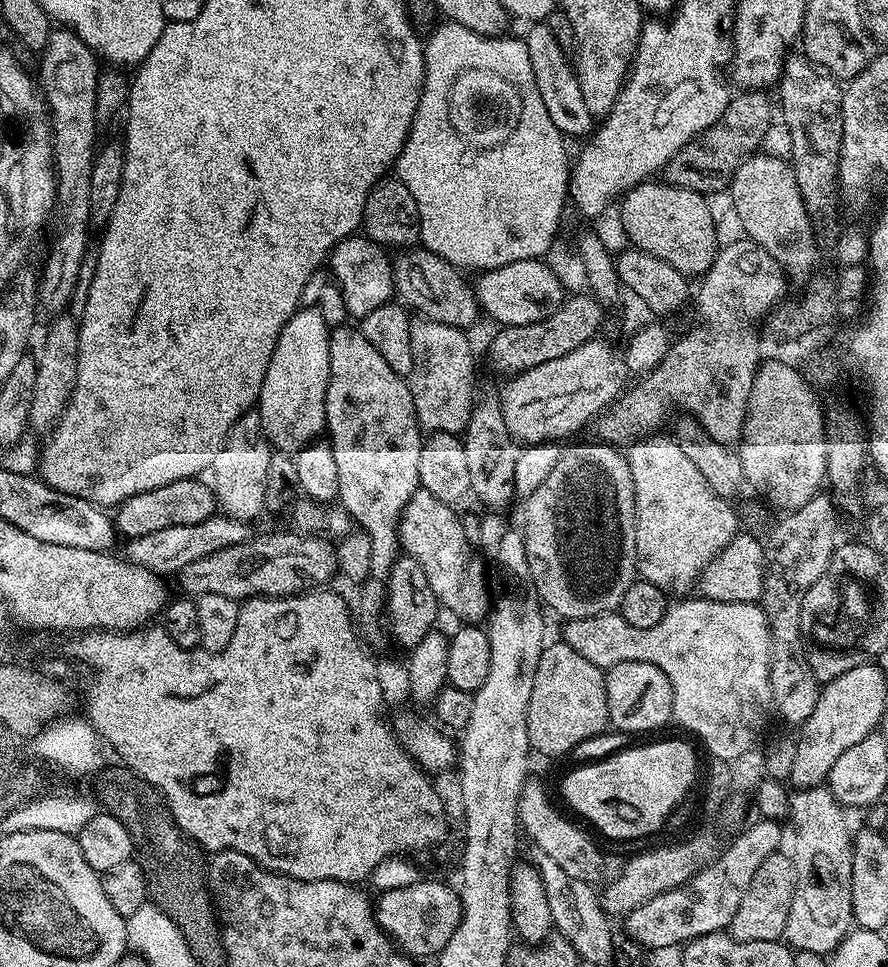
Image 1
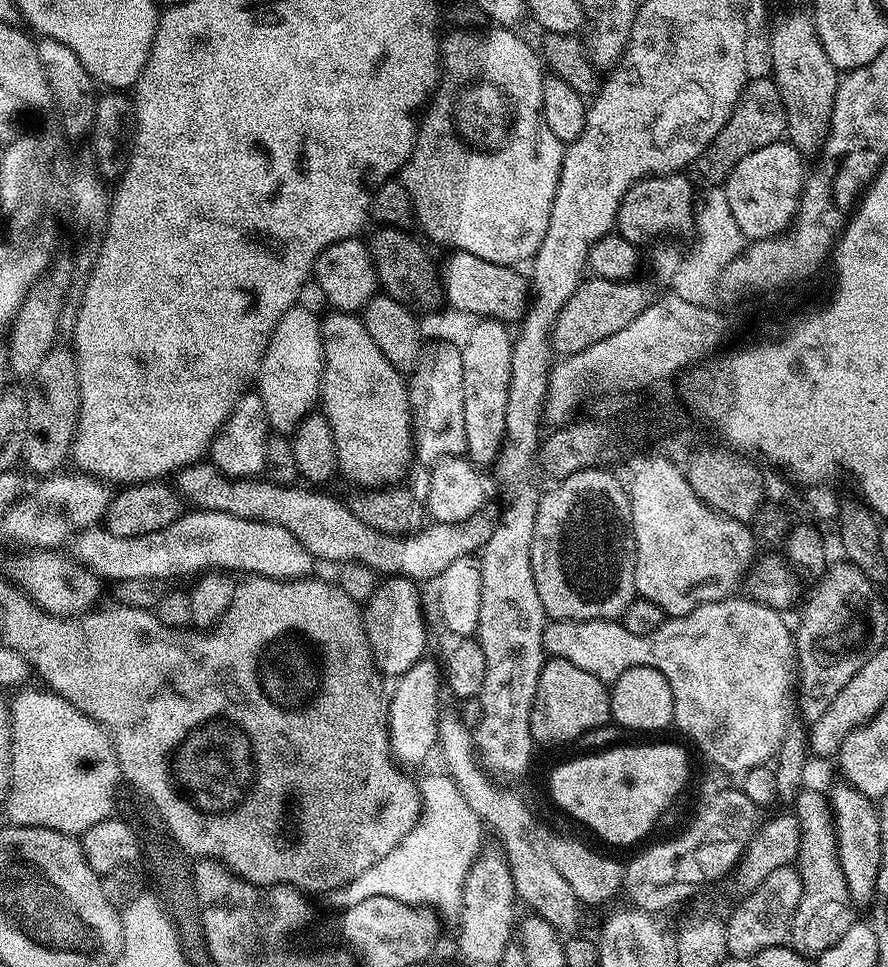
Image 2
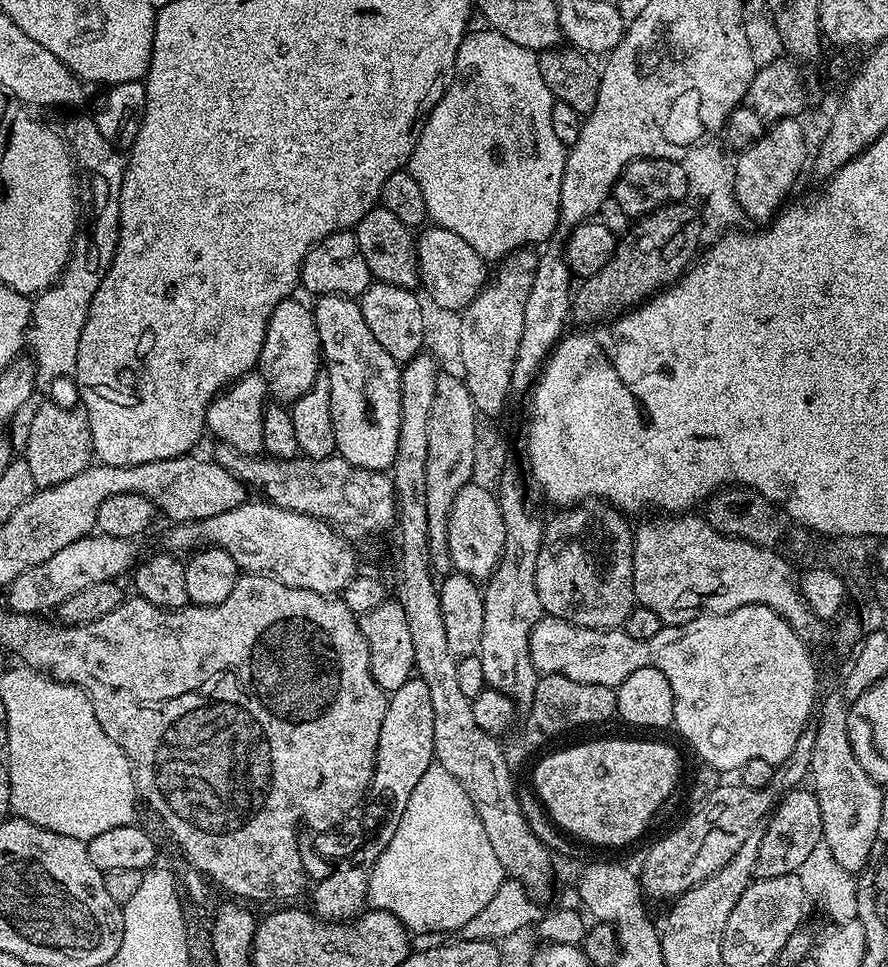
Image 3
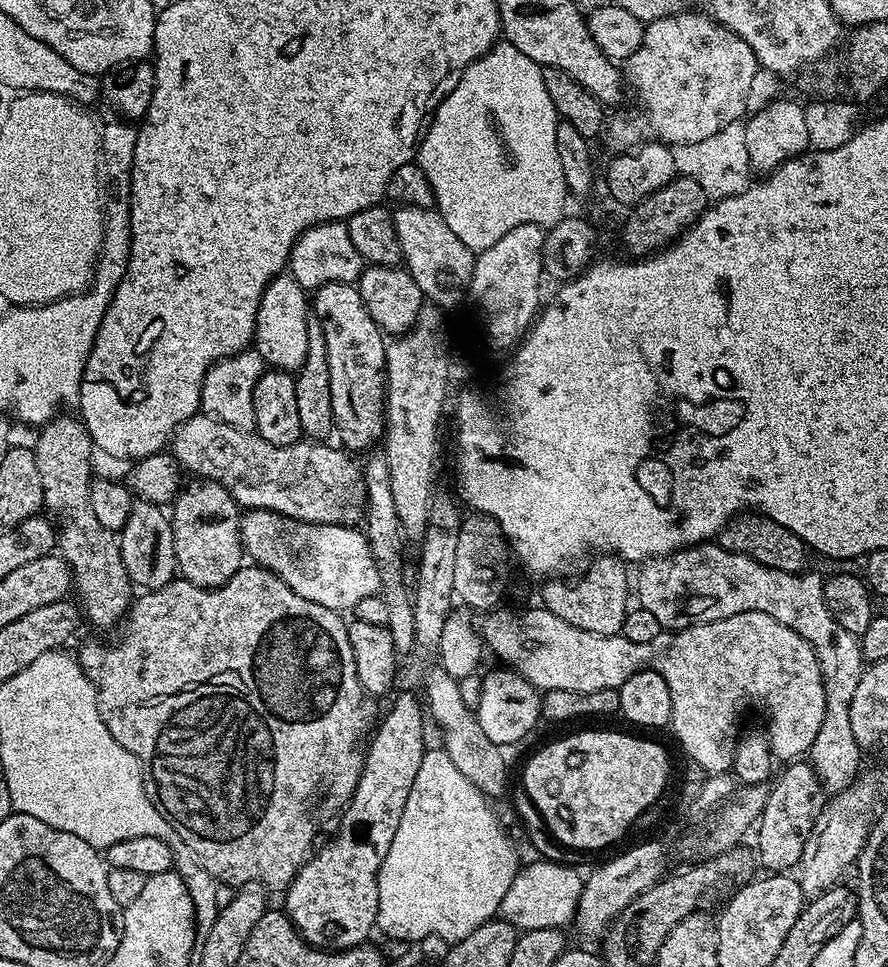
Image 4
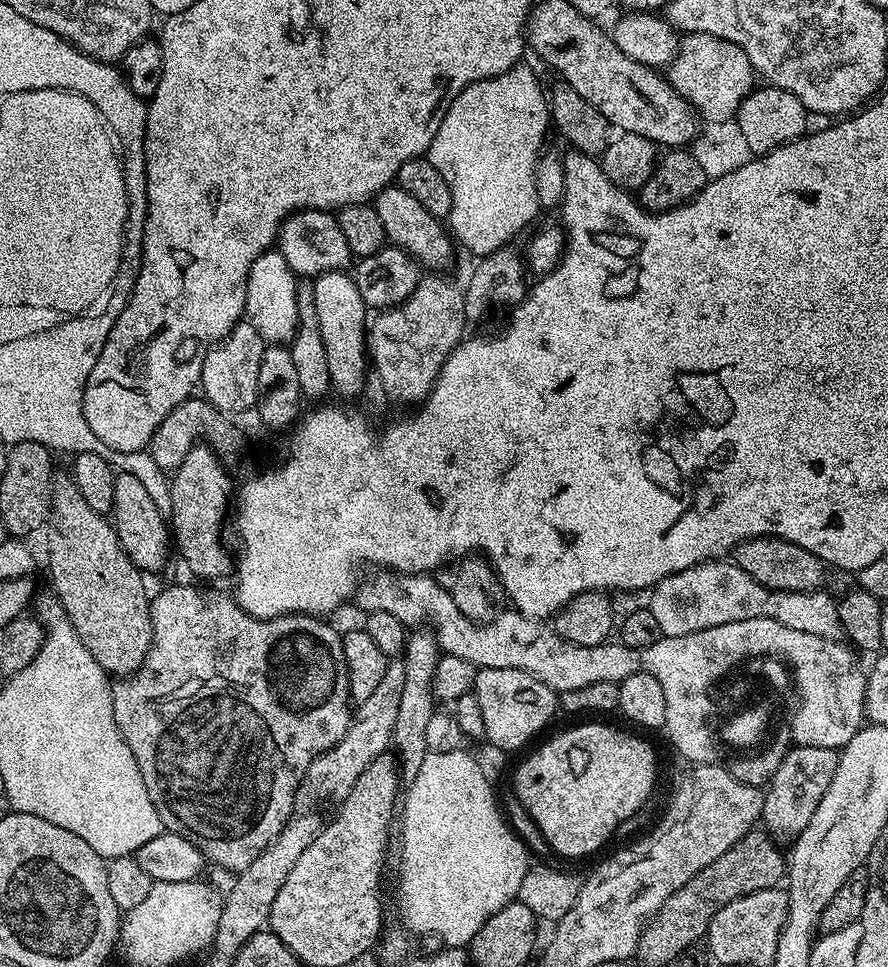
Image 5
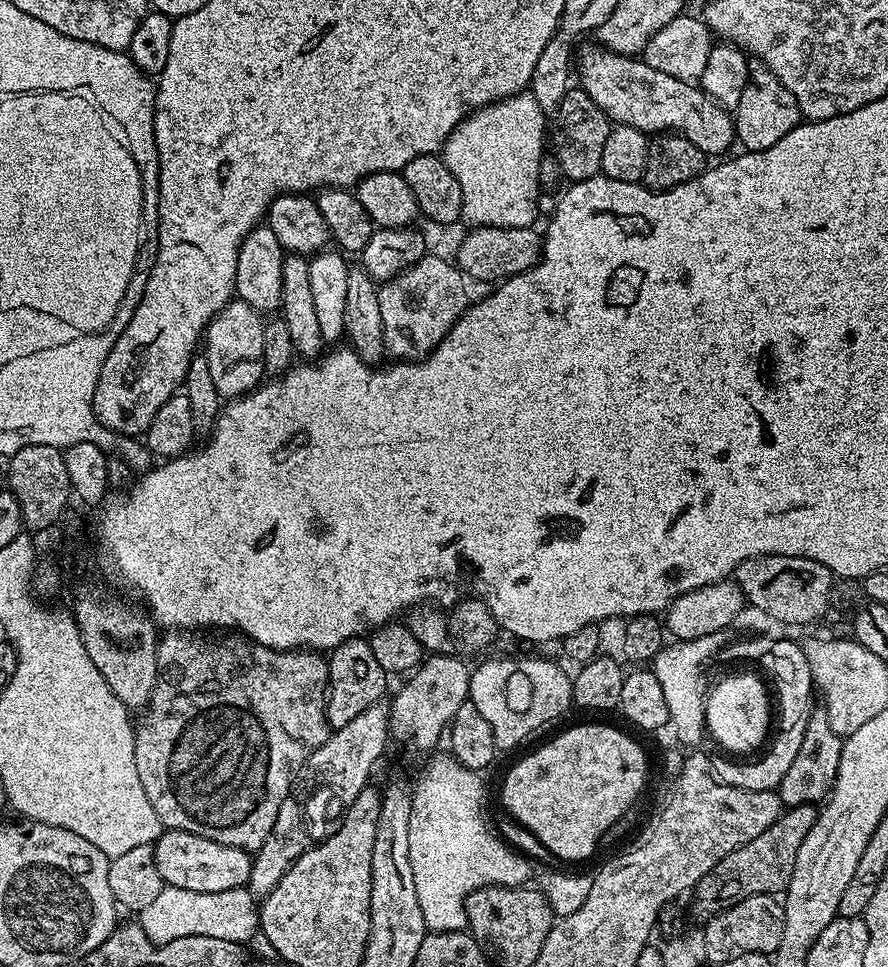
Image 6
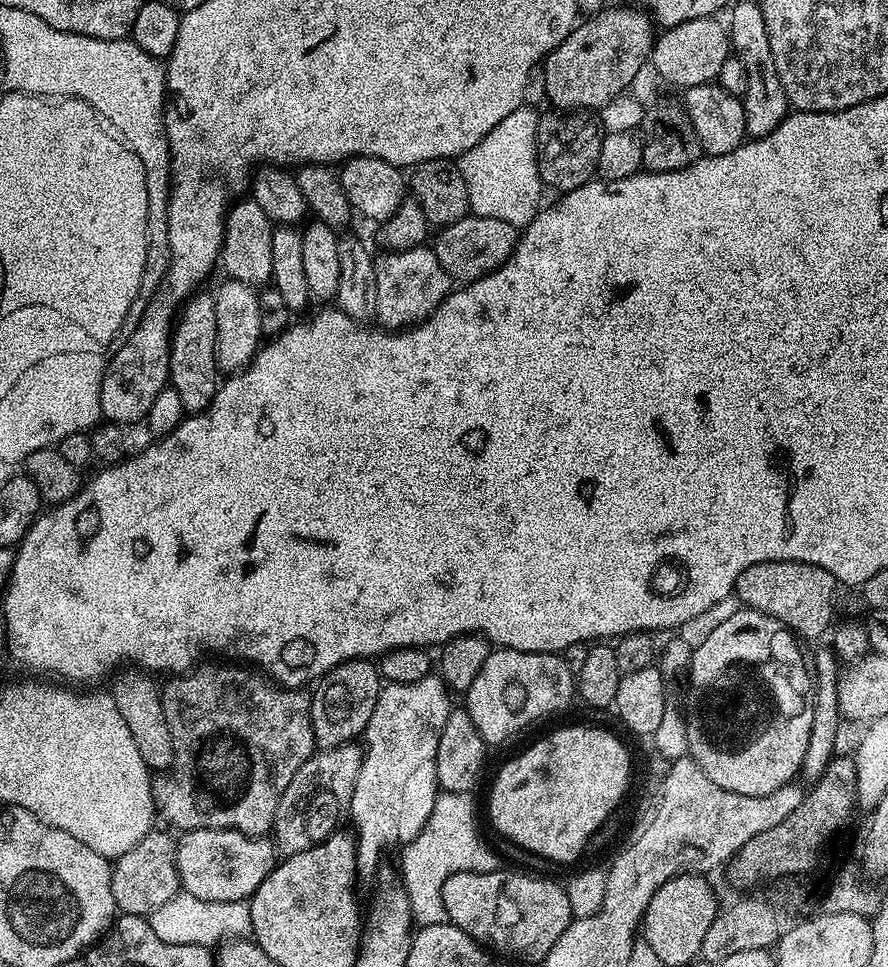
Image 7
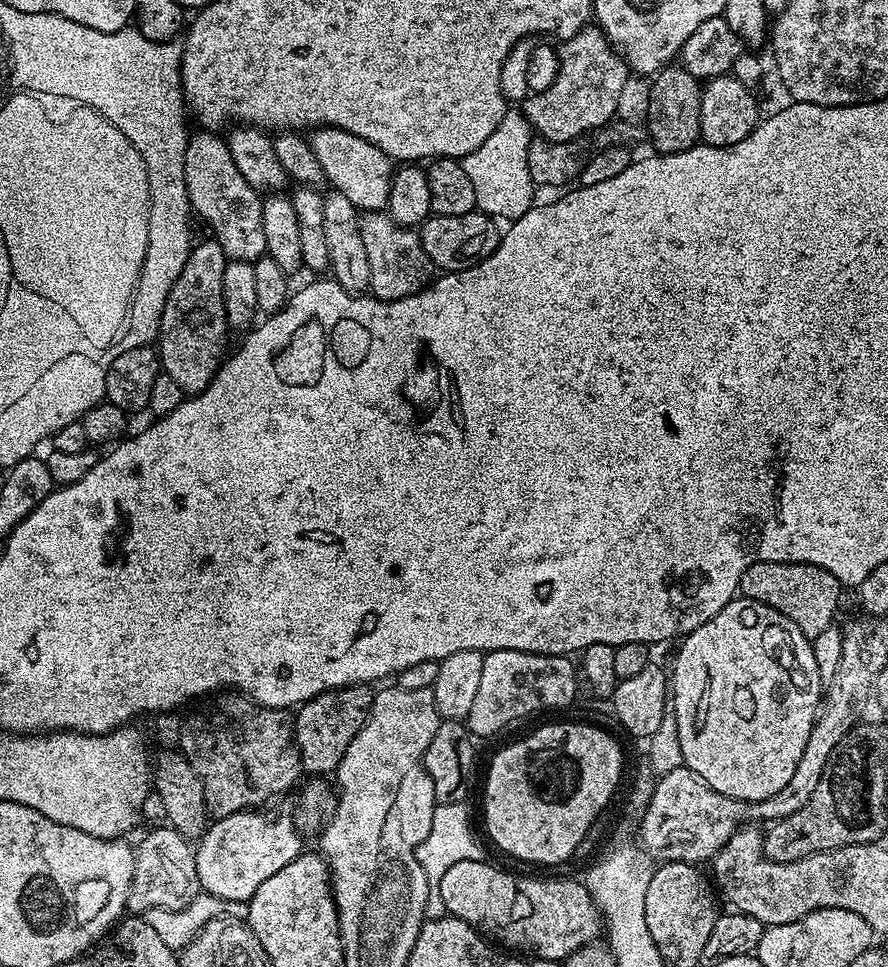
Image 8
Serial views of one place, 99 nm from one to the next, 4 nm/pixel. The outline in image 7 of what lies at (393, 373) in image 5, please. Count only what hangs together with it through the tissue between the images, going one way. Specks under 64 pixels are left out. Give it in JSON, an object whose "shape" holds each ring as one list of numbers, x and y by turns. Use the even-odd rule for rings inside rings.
{"shape":[[431,247,407,248,401,252,381,251,375,257,374,273,377,279,378,302,375,319,385,329,403,330,426,320,428,315,454,291,454,281,446,270,442,270,442,262,438,262,435,251]]}

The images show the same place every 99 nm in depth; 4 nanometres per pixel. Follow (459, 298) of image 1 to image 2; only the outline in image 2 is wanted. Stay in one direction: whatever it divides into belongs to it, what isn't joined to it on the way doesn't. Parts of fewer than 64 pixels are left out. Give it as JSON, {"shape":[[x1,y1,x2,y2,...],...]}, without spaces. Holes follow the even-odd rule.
{"shape":[[383,226,375,230,377,232,372,237,367,237,366,243,380,279,380,288,417,313,424,314,429,310,439,309,442,304,440,273,437,265,432,265,427,250,411,236,411,231]]}

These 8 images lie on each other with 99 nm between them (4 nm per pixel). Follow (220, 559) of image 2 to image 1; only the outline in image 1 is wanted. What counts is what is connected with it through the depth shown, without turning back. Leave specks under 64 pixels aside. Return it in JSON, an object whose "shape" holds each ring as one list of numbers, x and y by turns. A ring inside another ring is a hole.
{"shape":[[217,514,206,518,206,522,198,522,198,526,169,526,155,534,142,534,142,538,128,540,122,556,129,564,137,564,151,572,174,574,182,570,182,566,198,562,198,558,206,558,206,554,214,554,245,543,250,536,248,528,245,521,231,520,226,515]]}

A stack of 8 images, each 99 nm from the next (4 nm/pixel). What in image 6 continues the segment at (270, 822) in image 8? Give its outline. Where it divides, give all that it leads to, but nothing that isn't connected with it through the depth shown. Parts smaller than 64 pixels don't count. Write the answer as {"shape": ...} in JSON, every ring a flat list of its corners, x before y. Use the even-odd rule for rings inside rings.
{"shape":[[169,828,161,831,152,849,158,874,162,874,165,885,170,888,198,890,198,894,206,894,245,887,250,878,252,856,249,853,234,846,210,842,210,838,202,838,186,830]]}

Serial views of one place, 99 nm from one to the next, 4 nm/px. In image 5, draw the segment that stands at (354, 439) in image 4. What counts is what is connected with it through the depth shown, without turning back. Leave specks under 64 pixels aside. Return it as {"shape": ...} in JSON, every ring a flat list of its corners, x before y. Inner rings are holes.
{"shape":[[347,271,322,274,312,280,312,285,318,310,318,327,322,329,322,342,326,346,333,389,344,396,359,397,363,390,364,374,370,368,370,353,366,343,369,309,362,294,358,294,355,279]]}

